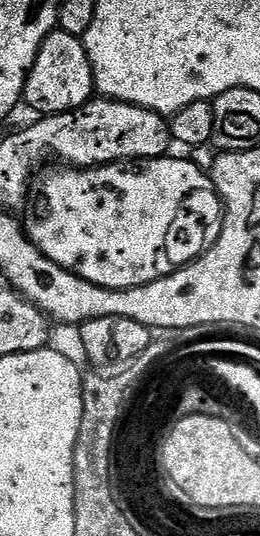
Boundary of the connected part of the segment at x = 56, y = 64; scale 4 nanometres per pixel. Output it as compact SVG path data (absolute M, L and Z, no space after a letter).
M55 30L43 42L25 83L24 103L41 116L58 116L81 108L94 99L93 71L87 58L85 41L80 36Z

